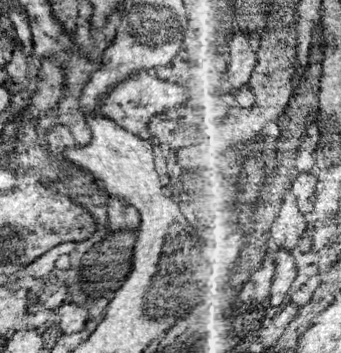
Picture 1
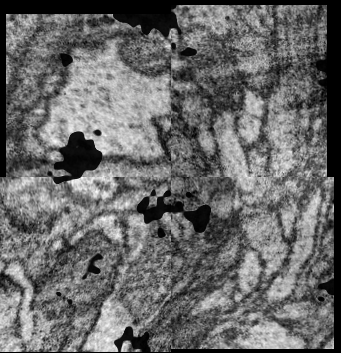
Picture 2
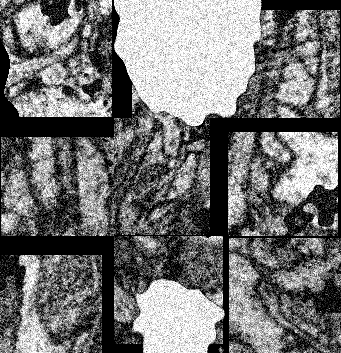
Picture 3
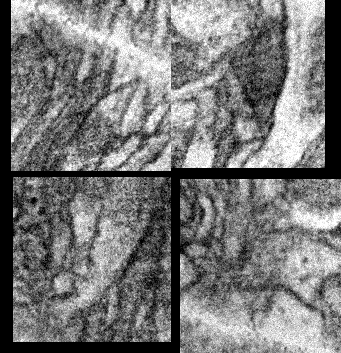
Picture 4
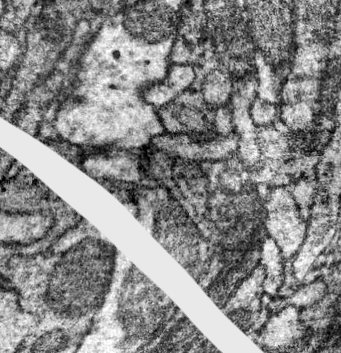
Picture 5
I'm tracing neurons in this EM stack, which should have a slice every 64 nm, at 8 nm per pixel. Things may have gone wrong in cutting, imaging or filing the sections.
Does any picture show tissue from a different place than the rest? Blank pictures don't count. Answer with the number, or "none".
none

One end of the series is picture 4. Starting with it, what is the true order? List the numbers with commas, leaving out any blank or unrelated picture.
4, 1, 3, 5, 2

